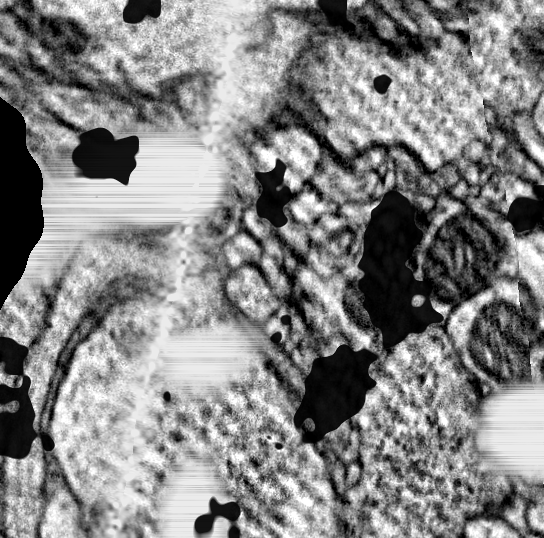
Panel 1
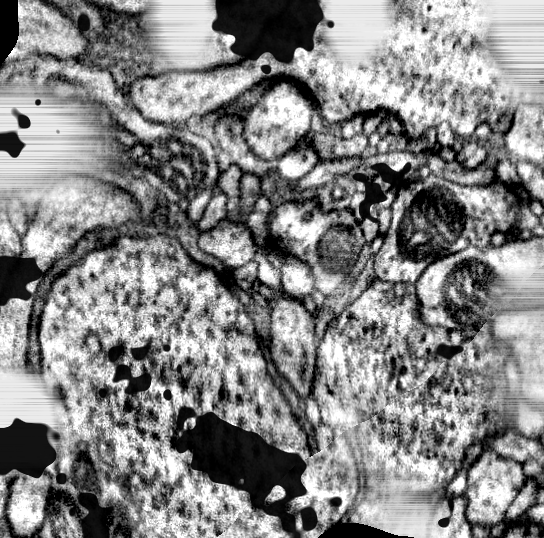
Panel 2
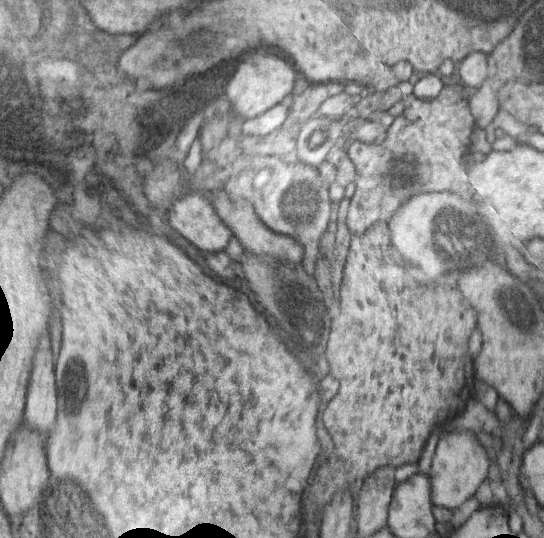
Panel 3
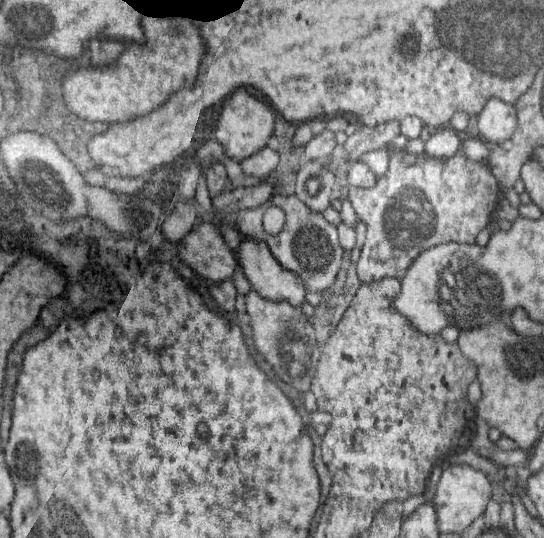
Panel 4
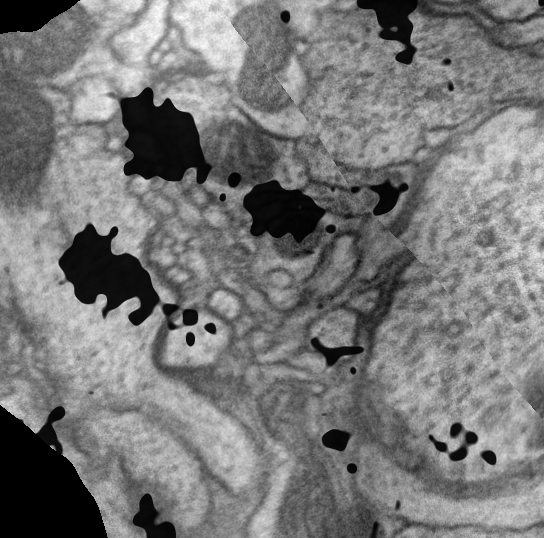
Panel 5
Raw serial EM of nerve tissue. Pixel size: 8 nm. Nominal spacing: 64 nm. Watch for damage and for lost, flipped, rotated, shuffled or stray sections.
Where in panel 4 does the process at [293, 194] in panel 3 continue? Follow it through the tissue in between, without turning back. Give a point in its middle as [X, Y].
[308, 245]

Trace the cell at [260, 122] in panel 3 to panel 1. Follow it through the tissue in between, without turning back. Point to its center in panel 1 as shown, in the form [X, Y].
[308, 205]

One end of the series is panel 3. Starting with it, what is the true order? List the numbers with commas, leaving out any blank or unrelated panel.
3, 4, 5, 2, 1

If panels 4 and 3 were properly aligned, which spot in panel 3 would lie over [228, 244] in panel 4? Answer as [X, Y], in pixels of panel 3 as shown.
[217, 215]

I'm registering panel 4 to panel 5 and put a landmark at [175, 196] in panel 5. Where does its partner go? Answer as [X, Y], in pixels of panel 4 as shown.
[389, 148]

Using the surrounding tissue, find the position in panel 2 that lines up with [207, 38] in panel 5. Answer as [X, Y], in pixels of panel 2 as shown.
[535, 254]

